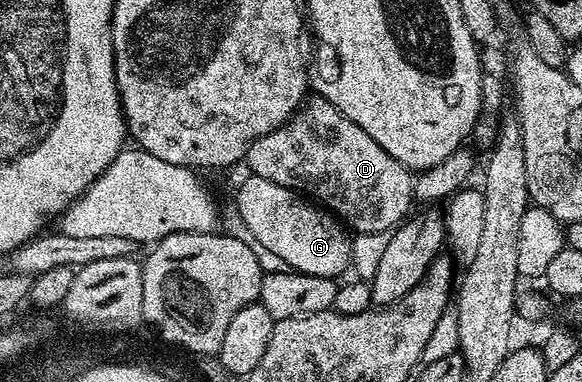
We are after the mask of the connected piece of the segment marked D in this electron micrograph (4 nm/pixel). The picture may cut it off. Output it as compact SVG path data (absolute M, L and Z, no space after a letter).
M320 95L310 96L286 125L280 125L277 129L273 129L267 135L259 138L245 153L244 164L249 165L248 172L252 176L262 177L271 183L279 183L279 187L287 187L314 202L320 203L328 212L340 218L350 230L357 233L389 233L398 228L410 216L411 210L409 208L415 205L414 174L405 166L400 165L394 157L387 155L387 151L383 151L383 147L379 147L379 143L375 143L375 139L371 139L371 135L367 135L367 131L363 131L363 127L359 127L359 123L351 123L351 119L347 119L347 115L343 115L327 98Z

